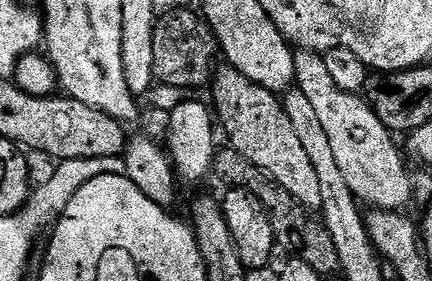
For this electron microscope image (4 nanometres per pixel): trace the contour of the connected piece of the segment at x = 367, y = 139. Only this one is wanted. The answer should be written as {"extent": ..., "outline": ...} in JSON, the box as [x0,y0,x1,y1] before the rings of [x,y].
{"extent":[294,50,412,212],"outline":[[[297,50],[294,69],[295,86],[310,97],[312,108],[318,112],[318,121],[330,141],[334,157],[338,160],[338,169],[342,169],[342,177],[346,177],[346,185],[350,185],[352,194],[361,204],[369,203],[369,208],[403,212],[404,206],[412,199],[412,179],[404,168],[405,156],[402,151],[400,156],[392,140],[395,139],[393,132],[378,121],[372,106],[359,94],[343,91],[334,85],[330,73],[326,73],[323,54]]]}

